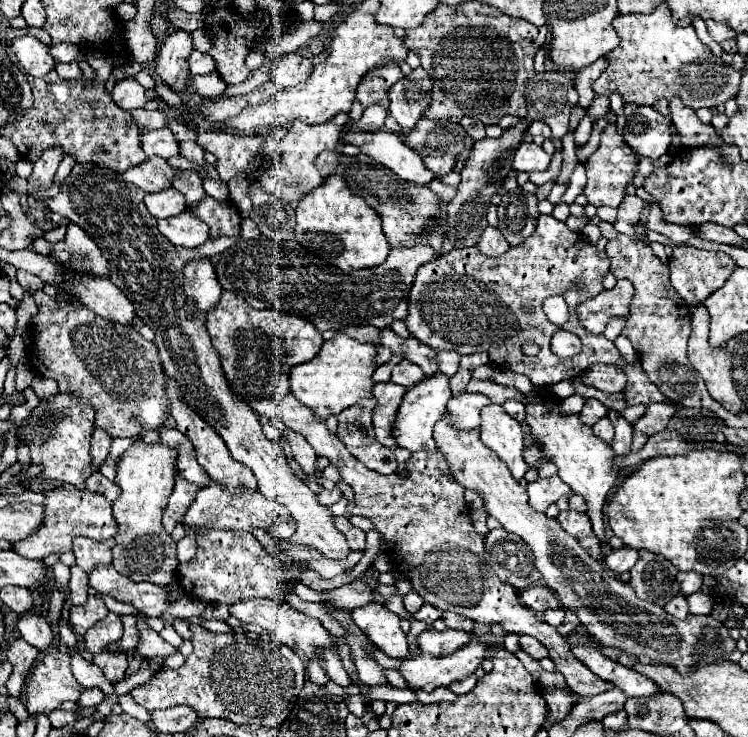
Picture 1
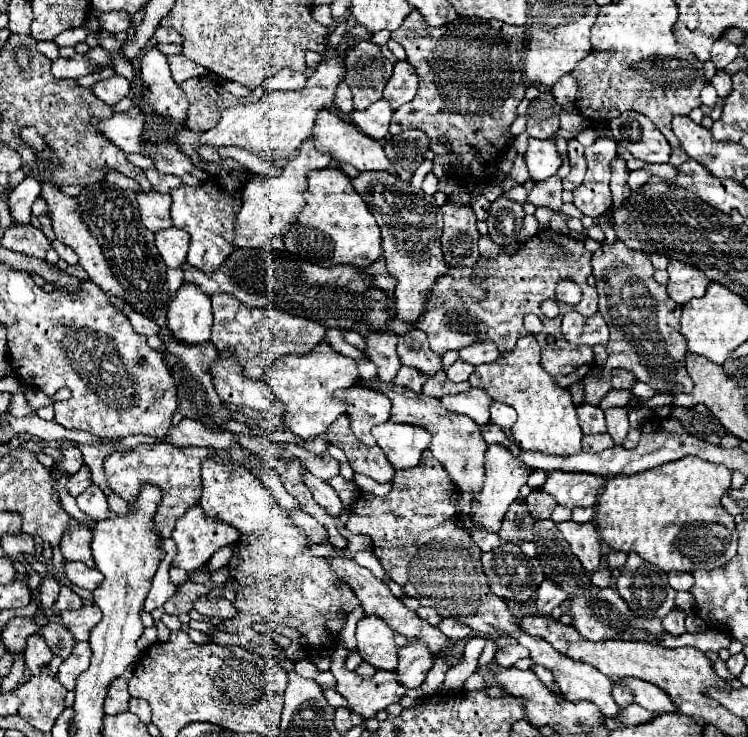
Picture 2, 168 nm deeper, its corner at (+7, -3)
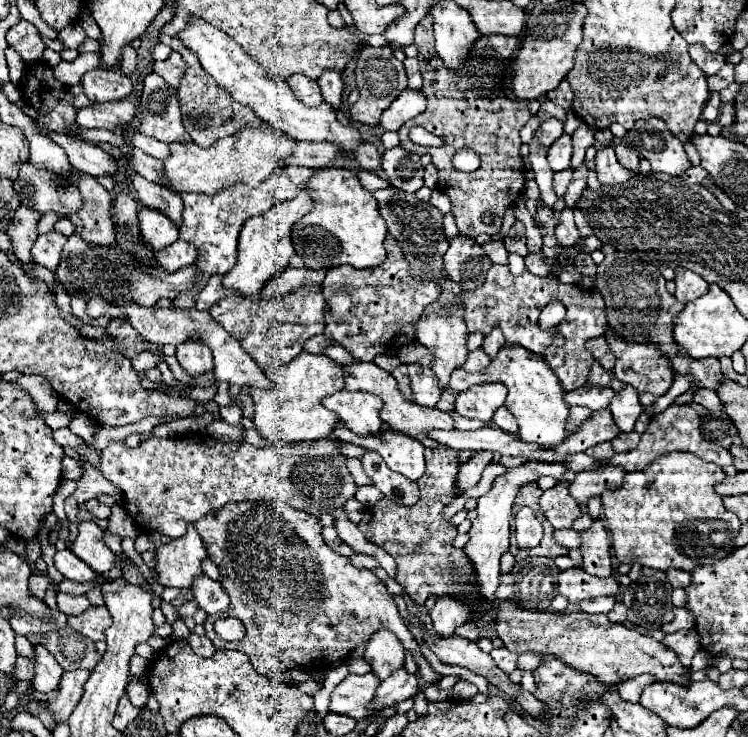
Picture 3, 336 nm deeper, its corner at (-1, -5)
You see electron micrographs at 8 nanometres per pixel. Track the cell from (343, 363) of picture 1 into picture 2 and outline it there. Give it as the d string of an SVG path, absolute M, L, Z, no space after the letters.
M328 342L316 344L304 356L282 356L278 358L268 372L264 374L264 382L272 388L272 392L284 402L284 426L296 436L308 440L326 432L328 426L346 412L344 400L336 398L334 392L338 388L348 388L360 384L360 374L356 362L340 352L336 352Z

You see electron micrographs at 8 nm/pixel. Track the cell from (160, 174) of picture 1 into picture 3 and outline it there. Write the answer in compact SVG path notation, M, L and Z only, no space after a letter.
M40 128L40 130L46 136L50 136L60 148L64 148L64 152L68 154L70 164L76 170L88 172L94 178L98 178L98 176L114 176L116 174L116 162L100 146L94 146L90 142L82 142L82 140L72 138L68 134L48 132L46 128Z

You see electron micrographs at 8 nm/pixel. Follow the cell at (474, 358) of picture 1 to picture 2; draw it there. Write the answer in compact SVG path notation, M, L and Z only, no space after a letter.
M482 342L482 344L466 346L458 354L460 354L460 360L464 360L464 362L468 362L472 366L478 366L482 362L494 362L500 356L496 344L492 344L492 342Z

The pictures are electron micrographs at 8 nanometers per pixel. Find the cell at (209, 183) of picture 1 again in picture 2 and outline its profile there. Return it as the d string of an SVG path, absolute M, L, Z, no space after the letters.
M158 142L156 146L158 146L158 152L150 154L150 158L156 162L156 168L160 172L176 174L188 186L200 186L200 182L208 180L206 172L196 168L194 162L188 156L184 156L176 146L172 146L168 142L162 142L162 144Z

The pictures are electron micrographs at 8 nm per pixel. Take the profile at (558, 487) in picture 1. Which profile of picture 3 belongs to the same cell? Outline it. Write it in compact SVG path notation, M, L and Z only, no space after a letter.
M604 466L600 470L578 472L574 482L570 484L570 494L578 500L578 504L586 504L590 498L600 496L606 490L616 490L624 482L624 468L620 466Z

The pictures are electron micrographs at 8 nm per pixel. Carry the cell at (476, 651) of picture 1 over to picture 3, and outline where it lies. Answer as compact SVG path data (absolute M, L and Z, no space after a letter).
M368 672L364 676L348 674L330 694L328 710L334 714L350 716L354 720L362 720L366 716L366 706L372 702L374 692L380 680Z

